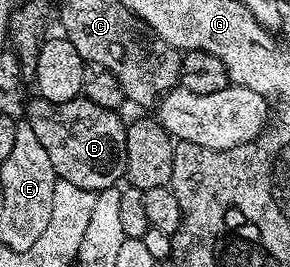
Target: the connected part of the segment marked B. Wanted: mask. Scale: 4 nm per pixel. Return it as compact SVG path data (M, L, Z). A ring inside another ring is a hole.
M79 95L70 99L69 102L48 102L34 99L28 105L26 123L30 127L34 127L34 135L38 135L42 147L46 147L46 155L50 155L50 163L54 167L57 178L66 183L74 183L74 187L97 194L101 189L111 189L119 186L125 180L128 127L125 118L120 118L120 115L115 109L98 107L98 103L90 103L90 99Z

